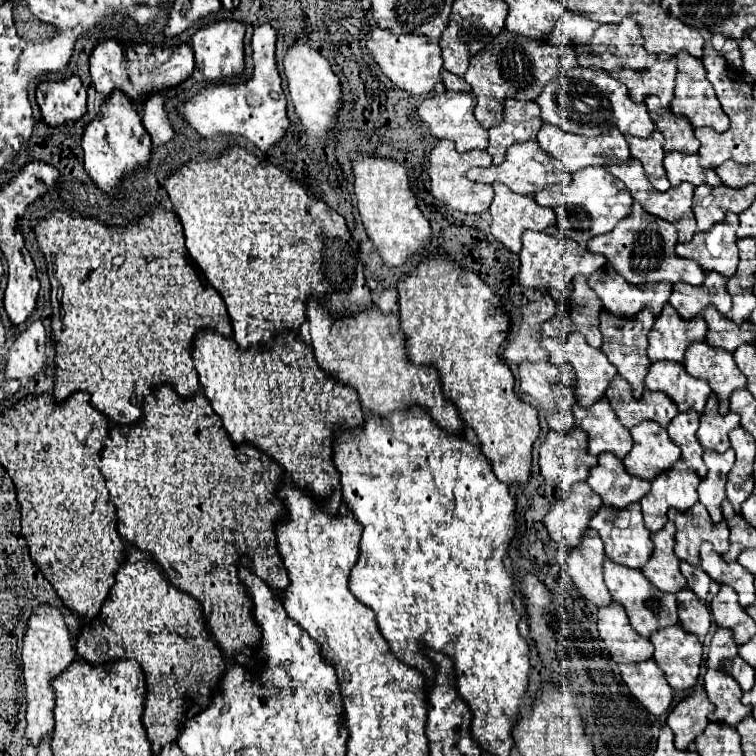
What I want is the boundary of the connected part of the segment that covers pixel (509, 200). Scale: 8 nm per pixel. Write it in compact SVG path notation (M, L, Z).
M495 183L495 199L491 203L491 233L509 251L521 251L521 235L527 229L545 231L555 223L555 211L537 205L533 197L523 197L503 183Z

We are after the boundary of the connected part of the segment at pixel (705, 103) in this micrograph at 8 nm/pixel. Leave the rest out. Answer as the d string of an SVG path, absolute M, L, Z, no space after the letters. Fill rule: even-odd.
M689 53L677 55L677 79L675 79L675 99L671 101L671 111L685 115L693 127L713 127L715 131L725 131L729 127L729 117L723 113L717 95L711 83L705 79L705 67L699 57L691 57Z

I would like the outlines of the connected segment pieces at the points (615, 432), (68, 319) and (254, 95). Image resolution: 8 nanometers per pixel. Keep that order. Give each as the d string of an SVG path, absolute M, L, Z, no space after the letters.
M601 397L587 409L575 403L573 413L575 413L575 425L581 427L589 437L591 455L609 451L623 459L633 447L629 429L623 427L623 423L615 417L615 411L607 403L607 397Z
M157 207L145 217L124 222L119 227L109 227L75 213L55 211L35 227L35 235L37 245L45 255L51 281L55 399L59 403L77 391L85 391L91 395L91 405L113 423L135 425L141 419L145 395L155 387L171 385L181 397L199 393L201 385L191 357L193 341L197 337L195 329L197 333L211 329L223 337L231 337L233 327L221 295L215 289L209 289L203 271L191 259L185 247L183 227L175 213Z
M261 25L253 33L253 77L241 85L209 85L195 95L193 103L181 105L181 117L197 129L203 137L217 139L217 135L239 135L251 141L257 149L267 153L275 143L279 143L287 129L289 119L285 113L285 93L281 87L281 77L275 59L275 29L271 25Z

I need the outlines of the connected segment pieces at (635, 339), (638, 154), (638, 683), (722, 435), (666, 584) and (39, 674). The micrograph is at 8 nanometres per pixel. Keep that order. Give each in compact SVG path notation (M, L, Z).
M605 309L599 315L599 331L603 335L601 351L613 361L619 375L629 381L633 395L637 399L645 391L645 375L649 371L647 369L647 335L649 335L653 323L655 323L655 317L651 317L651 313L647 313L647 311L639 313L639 317L635 317L635 321L627 321L627 317L611 317L611 313L607 313Z
M655 129L651 133L651 137L633 137L633 135L625 135L629 149L631 149L631 157L639 159L645 167L645 175L649 179L649 183L657 189L657 191L667 191L671 187L671 183L667 181L667 173L663 169L663 135Z
M653 659L639 663L621 663L621 677L627 683L631 695L653 715L661 715L673 701L673 689L667 685L663 671Z
M711 393L711 397L707 399L707 405L705 405L705 411L701 415L697 439L705 449L723 453L729 449L727 433L739 425L739 415L737 413L719 415L717 407L719 407L717 397L715 397L715 393Z
M667 523L661 531L651 533L651 541L655 545L651 561L643 565L643 575L661 591L677 593L685 587L685 579L679 571L679 559L673 553L673 539L675 539L675 525Z
M39 607L31 615L31 619L27 621L27 633L23 639L23 675L25 675L25 687L27 687L27 729L25 729L25 737L27 737L29 745L39 745L39 741L43 741L45 737L49 737L53 733L53 729L55 729L55 721L53 721L55 691L51 689L51 681L59 673L63 673L73 661L75 661L75 651L73 651L71 635L69 635L69 629L63 621L63 615L55 607Z

